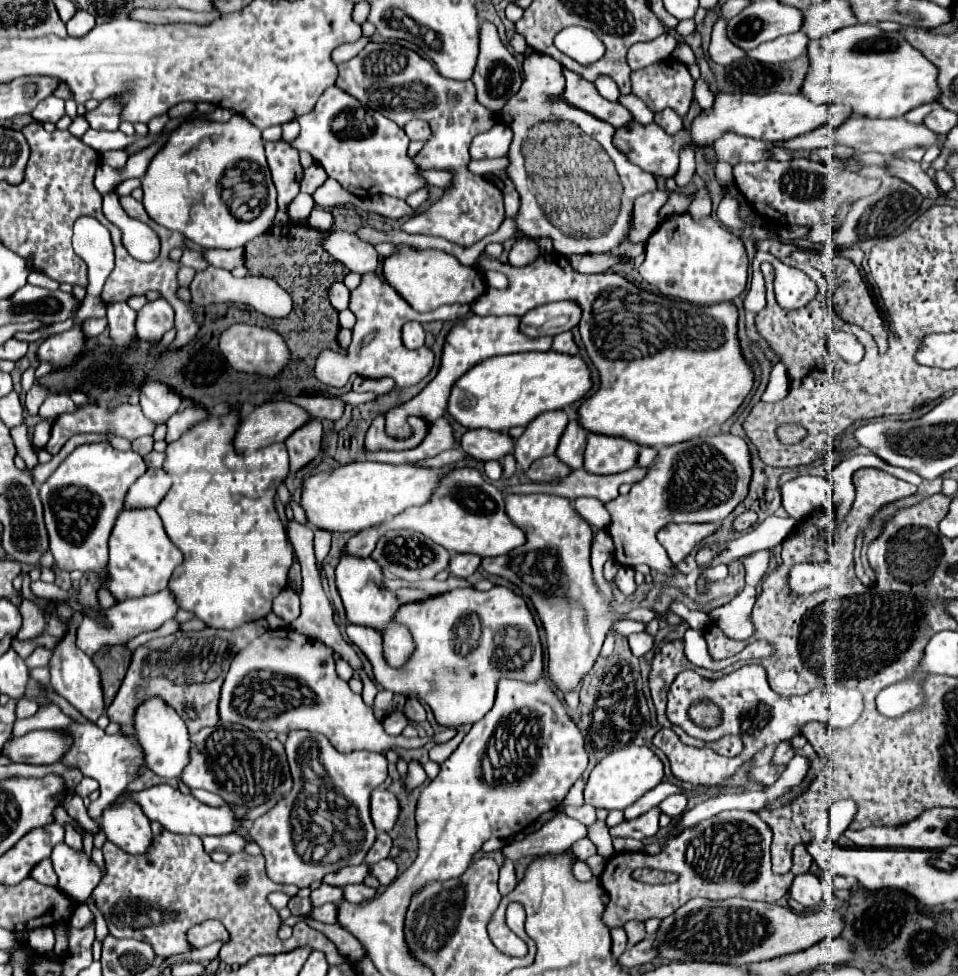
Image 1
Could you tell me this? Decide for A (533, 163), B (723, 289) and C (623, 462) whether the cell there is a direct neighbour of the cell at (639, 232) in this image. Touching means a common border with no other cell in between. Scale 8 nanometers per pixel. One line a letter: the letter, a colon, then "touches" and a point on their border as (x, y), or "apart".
A: touches (631, 211)
B: touches (654, 231)
C: apart

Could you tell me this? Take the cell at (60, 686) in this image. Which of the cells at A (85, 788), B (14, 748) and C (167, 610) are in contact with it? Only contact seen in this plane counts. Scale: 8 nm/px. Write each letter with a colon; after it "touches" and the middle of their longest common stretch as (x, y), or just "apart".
A: apart
B: apart
C: touches (77, 645)

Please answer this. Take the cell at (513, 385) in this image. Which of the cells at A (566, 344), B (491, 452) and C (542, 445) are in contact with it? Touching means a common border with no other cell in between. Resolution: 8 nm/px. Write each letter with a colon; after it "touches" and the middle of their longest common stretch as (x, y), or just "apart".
A: touches (563, 353)
B: touches (486, 428)
C: touches (546, 412)

